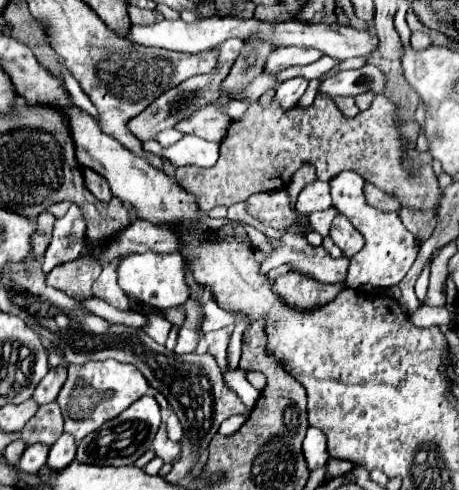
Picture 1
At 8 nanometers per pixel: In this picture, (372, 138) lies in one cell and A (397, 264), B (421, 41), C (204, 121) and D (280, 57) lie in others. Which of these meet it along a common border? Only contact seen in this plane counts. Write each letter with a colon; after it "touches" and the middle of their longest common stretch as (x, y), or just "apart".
A: touches (351, 170)
B: apart
C: touches (225, 132)
D: touches (267, 59)

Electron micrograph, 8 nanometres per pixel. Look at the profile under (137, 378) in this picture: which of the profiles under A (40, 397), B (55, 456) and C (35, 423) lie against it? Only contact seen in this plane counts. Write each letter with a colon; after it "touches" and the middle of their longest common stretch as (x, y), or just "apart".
A: touches (63, 383)
B: touches (72, 435)
C: touches (61, 414)

